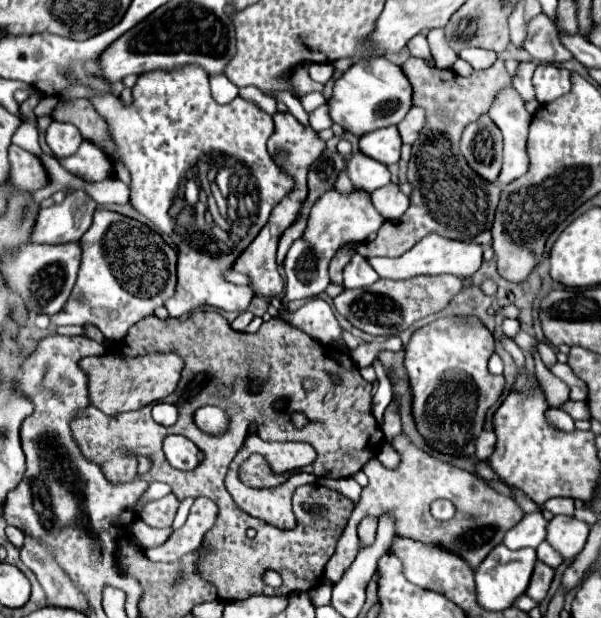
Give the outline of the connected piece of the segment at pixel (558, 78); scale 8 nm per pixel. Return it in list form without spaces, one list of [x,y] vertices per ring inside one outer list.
[[[538,64],[532,76],[532,86],[536,90],[536,100],[540,104],[552,102],[558,96],[570,92],[570,72],[566,68],[558,68],[552,64]]]

